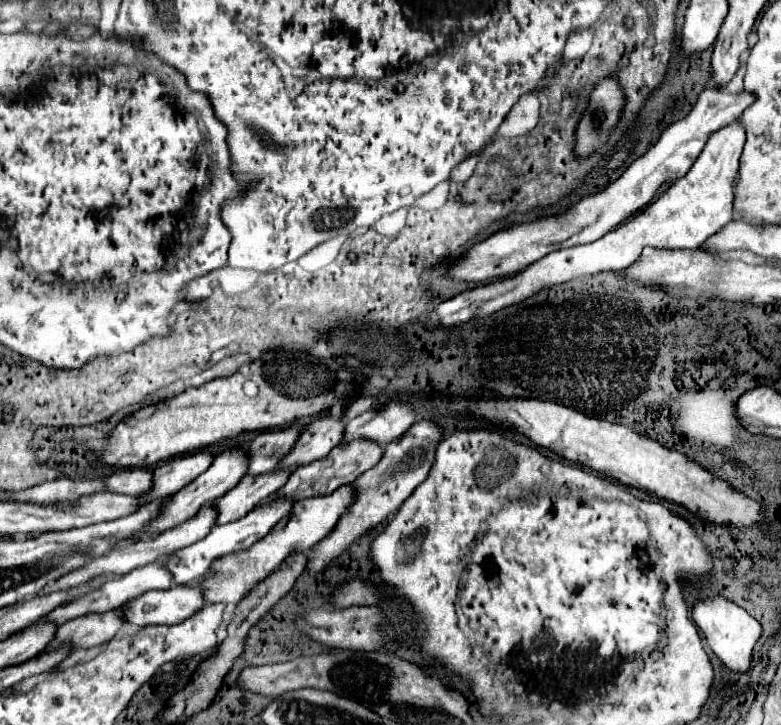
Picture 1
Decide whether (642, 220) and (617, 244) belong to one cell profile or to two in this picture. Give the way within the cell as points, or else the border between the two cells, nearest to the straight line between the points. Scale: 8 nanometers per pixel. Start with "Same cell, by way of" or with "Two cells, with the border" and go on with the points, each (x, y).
Same cell, by way of (623, 242)

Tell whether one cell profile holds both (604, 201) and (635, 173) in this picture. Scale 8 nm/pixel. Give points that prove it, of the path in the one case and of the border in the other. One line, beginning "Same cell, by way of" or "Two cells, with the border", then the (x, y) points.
Same cell, by way of (619, 188)

